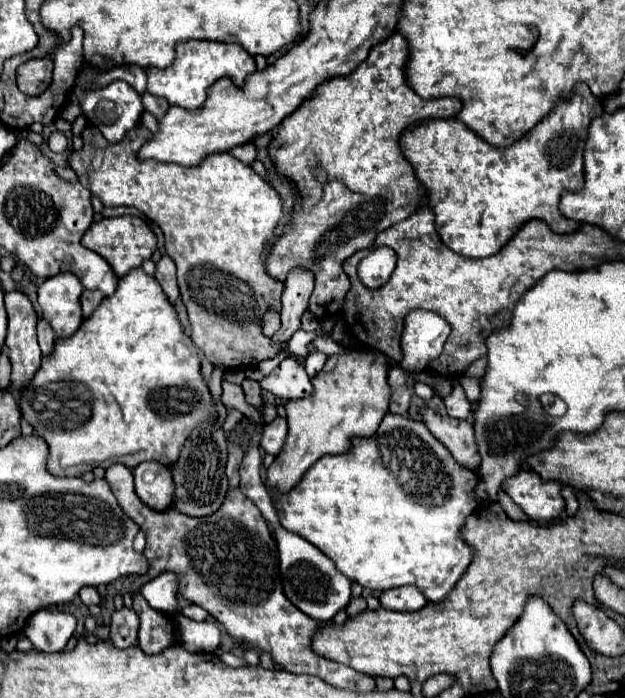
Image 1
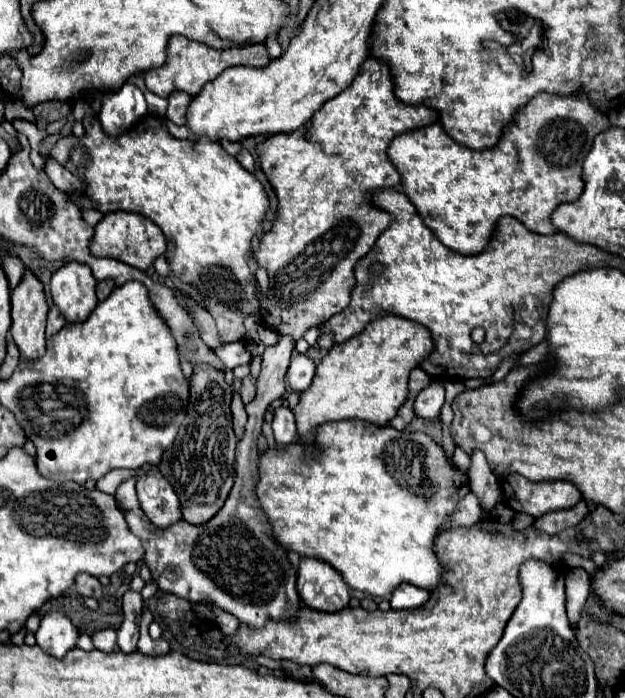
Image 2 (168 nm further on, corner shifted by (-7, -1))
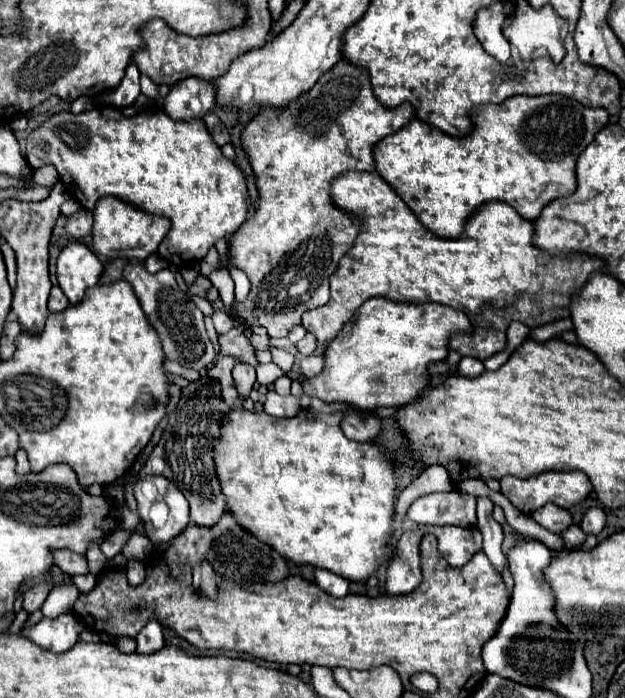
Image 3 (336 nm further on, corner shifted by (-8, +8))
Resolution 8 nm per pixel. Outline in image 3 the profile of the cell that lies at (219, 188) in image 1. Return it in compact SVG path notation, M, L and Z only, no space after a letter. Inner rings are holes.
M98 107L80 115L62 111L28 135L26 149L26 161L30 167L36 169L44 163L52 163L68 193L88 211L94 209L98 199L112 195L152 215L168 217L172 227L164 237L164 243L158 247L158 253L164 259L174 257L184 263L190 263L190 259L204 259L208 249L214 247L218 239L228 241L248 215L246 177L232 159L224 157L202 119L178 123L160 107L142 109L134 117L122 117L114 107Z

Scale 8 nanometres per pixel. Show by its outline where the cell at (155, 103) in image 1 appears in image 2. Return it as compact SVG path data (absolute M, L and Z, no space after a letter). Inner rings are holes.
M175 90L171 96L169 96L169 108L167 108L167 118L175 124L175 126L183 126L187 120L187 108L189 108L189 102L191 102L191 94L185 94L185 92L179 92Z

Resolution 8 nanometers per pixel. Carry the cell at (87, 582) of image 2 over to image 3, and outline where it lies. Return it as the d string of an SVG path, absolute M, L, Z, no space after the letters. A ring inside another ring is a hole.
M60 549L60 551L54 551L54 557L56 557L56 565L68 575L88 575L90 573L86 557L78 557L78 553Z

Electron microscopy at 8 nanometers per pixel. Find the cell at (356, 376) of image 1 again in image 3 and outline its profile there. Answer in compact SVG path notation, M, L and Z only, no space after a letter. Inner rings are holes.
M384 297L368 299L358 313L348 321L338 337L328 345L324 353L324 369L314 379L304 381L304 393L318 397L324 403L348 403L362 411L374 411L378 407L402 407L416 399L422 387L428 383L426 365L430 361L442 361L448 355L448 339L452 333L472 331L472 325L464 313L438 303L394 303Z

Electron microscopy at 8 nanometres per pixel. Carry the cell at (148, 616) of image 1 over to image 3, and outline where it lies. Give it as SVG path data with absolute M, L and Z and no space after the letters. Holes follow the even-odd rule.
M148 621L146 627L136 635L138 643L138 653L154 653L164 647L164 635L162 635L162 625L158 621Z

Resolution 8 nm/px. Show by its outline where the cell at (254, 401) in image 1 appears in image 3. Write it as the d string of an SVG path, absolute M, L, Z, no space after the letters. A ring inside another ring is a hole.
M236 363L234 371L232 371L232 377L234 377L234 385L238 389L238 393L242 397L248 397L254 383L256 383L256 373L254 373L254 367L248 365L248 363Z

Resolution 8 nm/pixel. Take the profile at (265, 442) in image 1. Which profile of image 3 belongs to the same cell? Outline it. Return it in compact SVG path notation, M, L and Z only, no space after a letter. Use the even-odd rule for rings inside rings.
M268 391L264 401L264 411L272 417L294 417L300 411L300 403L294 395L282 397L276 391Z

